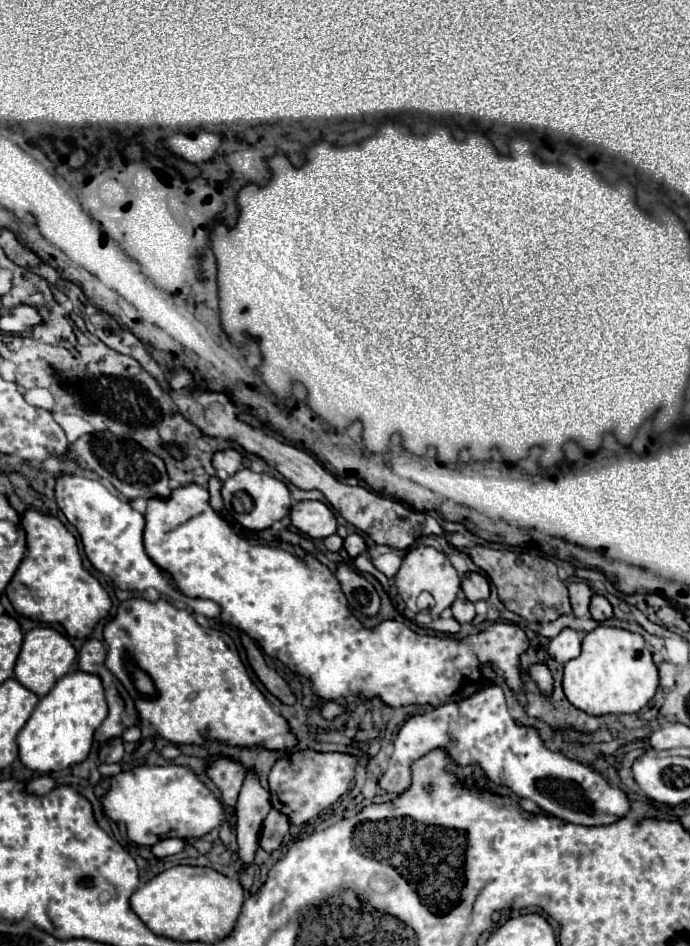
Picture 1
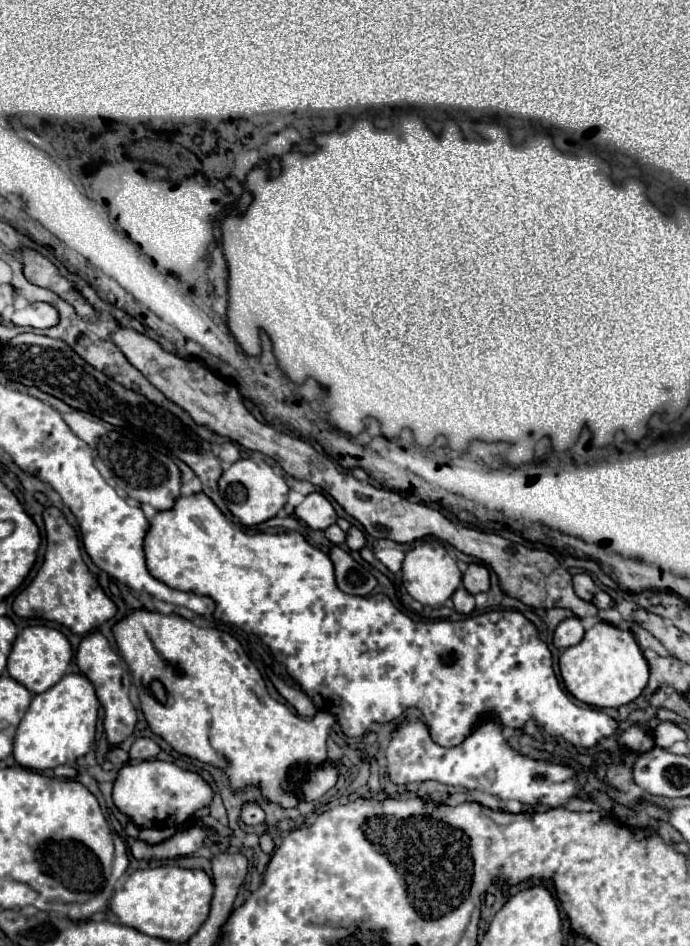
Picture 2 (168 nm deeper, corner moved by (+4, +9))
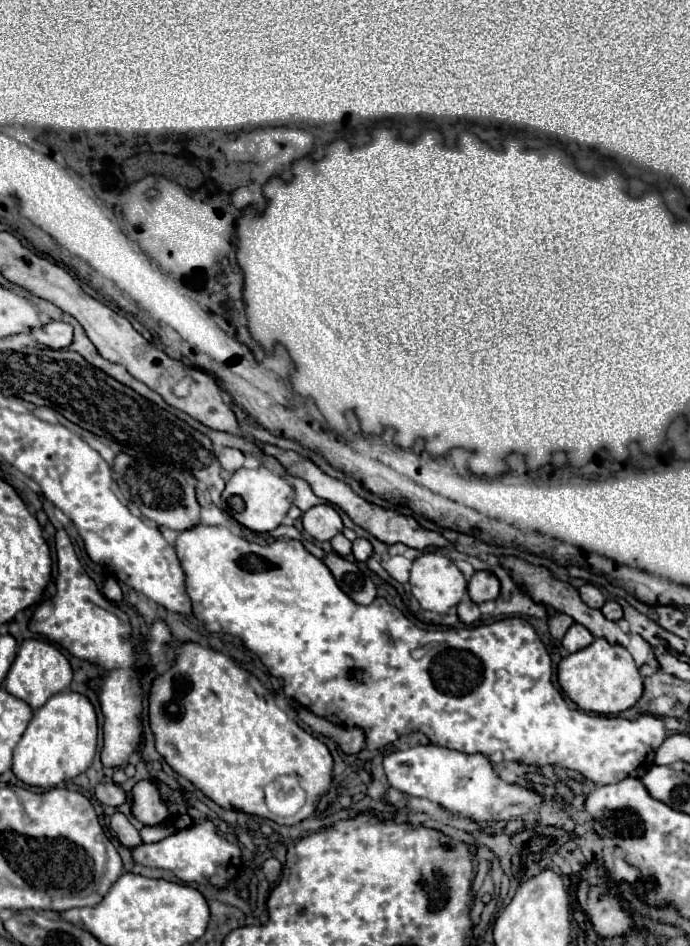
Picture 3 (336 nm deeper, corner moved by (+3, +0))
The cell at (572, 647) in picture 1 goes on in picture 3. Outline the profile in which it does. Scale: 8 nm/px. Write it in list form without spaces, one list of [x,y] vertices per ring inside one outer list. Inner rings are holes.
[[[573,624],[573,626],[567,630],[567,634],[563,636],[563,648],[565,648],[567,652],[577,652],[577,650],[583,650],[585,646],[589,646],[593,640],[595,640],[593,634],[591,634],[585,626]]]

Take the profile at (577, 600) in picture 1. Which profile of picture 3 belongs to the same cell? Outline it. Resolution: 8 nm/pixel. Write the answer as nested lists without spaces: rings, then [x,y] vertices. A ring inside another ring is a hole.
[[[583,584],[579,588],[579,594],[581,594],[581,600],[589,606],[589,608],[601,608],[605,604],[605,598],[603,594],[593,586],[593,584]]]

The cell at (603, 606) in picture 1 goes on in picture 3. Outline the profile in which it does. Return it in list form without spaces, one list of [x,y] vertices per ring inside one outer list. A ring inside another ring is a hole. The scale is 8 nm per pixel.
[[[605,602],[601,612],[603,612],[603,616],[607,620],[619,620],[623,616],[623,610],[621,610],[621,606],[617,602]]]

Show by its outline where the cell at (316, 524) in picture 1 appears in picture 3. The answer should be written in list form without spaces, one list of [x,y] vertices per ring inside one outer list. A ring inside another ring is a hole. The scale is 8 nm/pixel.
[[[319,504],[309,508],[303,514],[303,528],[315,538],[315,540],[331,540],[335,534],[343,530],[341,516],[335,512],[329,504]]]

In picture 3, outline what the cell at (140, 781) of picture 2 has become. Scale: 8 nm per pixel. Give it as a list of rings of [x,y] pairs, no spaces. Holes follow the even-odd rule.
[[[139,780],[133,786],[131,812],[145,826],[157,826],[173,820],[173,816],[169,814],[167,802],[159,794],[157,784],[151,780]]]

